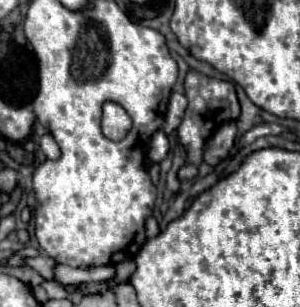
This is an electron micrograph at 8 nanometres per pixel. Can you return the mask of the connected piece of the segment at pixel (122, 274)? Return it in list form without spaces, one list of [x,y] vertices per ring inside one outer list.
[[[128,260],[128,262],[120,262],[116,264],[116,278],[110,280],[110,284],[116,284],[116,282],[126,282],[134,272],[134,260]]]

